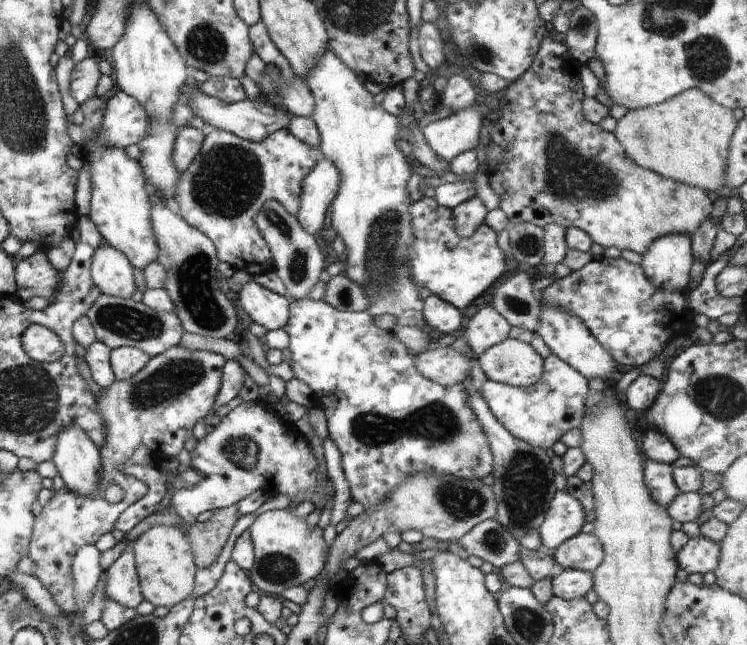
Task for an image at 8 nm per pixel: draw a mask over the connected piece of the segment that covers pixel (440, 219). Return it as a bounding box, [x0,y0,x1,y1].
[409,196,509,312]

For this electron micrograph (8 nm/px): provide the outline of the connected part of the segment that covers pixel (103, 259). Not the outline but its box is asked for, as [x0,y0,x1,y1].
[91,245,137,299]

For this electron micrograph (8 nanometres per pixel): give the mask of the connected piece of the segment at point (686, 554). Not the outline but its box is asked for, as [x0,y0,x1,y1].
[676,535,721,574]

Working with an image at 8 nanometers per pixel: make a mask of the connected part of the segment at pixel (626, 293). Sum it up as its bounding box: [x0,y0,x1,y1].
[541,257,696,369]

